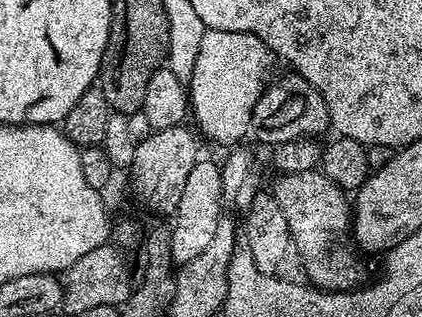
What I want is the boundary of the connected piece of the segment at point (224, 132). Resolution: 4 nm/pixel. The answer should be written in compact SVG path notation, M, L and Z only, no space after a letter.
M214 29L205 31L197 57L191 61L191 79L188 78L187 81L189 109L192 118L195 117L200 129L198 132L201 135L203 133L215 141L227 143L226 145L235 145L240 142L238 140L245 133L248 134L254 105L265 88L265 73L269 65L269 57L271 58L270 50L256 34L215 31Z

